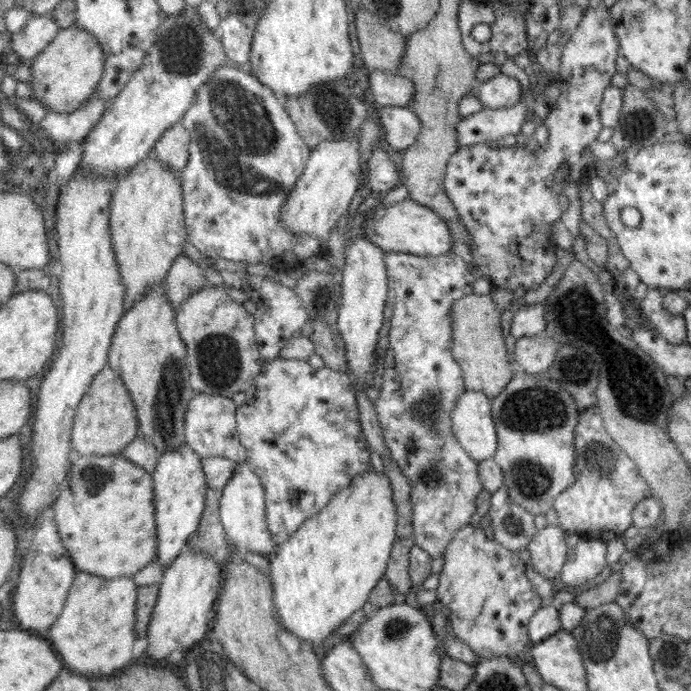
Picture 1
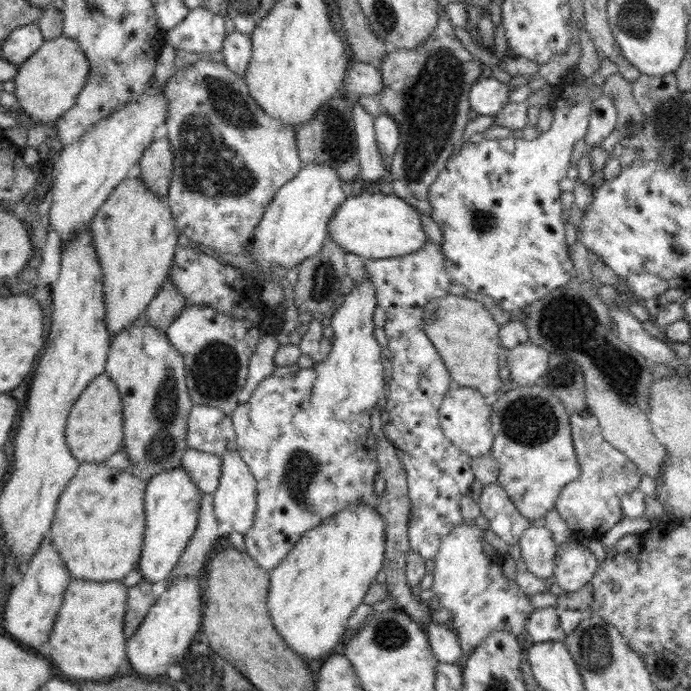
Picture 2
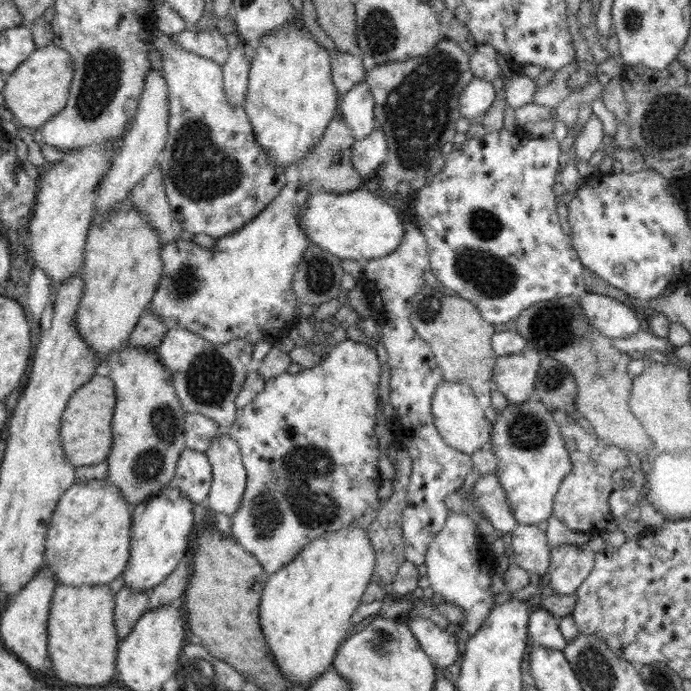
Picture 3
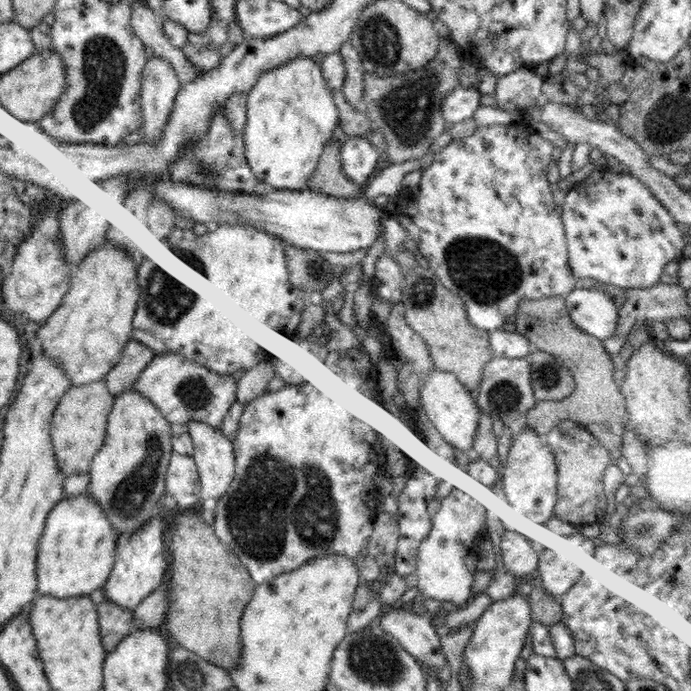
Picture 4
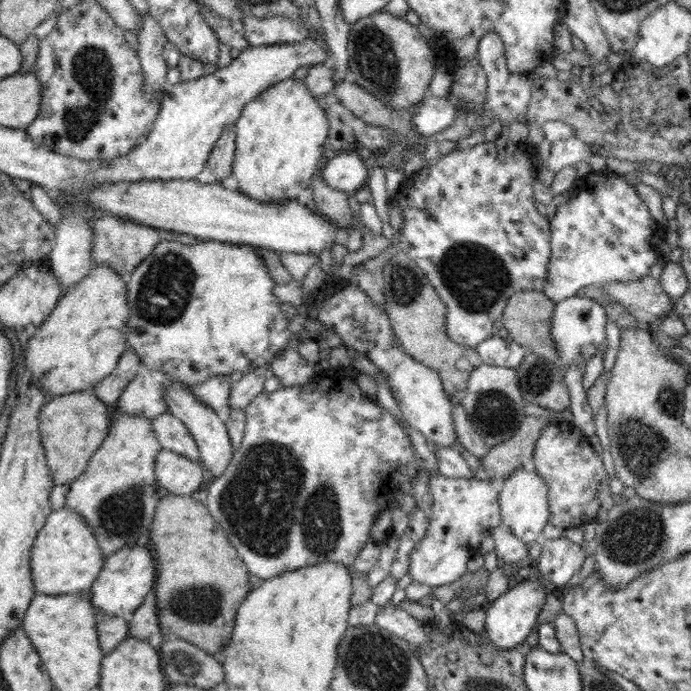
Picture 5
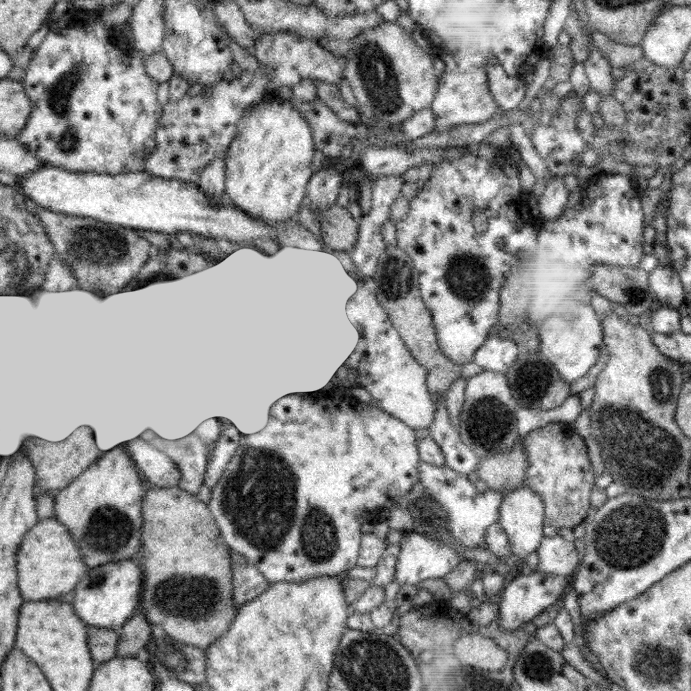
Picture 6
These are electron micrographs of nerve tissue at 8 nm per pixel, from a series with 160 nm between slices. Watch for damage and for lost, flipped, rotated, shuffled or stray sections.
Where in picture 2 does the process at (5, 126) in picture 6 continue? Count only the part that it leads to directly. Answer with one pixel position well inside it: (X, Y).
(46, 85)

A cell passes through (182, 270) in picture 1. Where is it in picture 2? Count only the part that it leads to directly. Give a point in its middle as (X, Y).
(169, 302)

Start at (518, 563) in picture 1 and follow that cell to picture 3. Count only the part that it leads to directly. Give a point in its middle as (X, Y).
(460, 566)

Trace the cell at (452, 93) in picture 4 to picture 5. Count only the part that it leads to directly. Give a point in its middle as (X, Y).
(434, 114)

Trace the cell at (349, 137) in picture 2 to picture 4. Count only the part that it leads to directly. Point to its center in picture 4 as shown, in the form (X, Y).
(328, 179)

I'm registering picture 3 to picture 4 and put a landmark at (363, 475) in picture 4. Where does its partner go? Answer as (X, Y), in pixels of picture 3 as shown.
(369, 467)

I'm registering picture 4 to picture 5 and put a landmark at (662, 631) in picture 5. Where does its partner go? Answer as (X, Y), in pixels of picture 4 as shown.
(657, 637)

